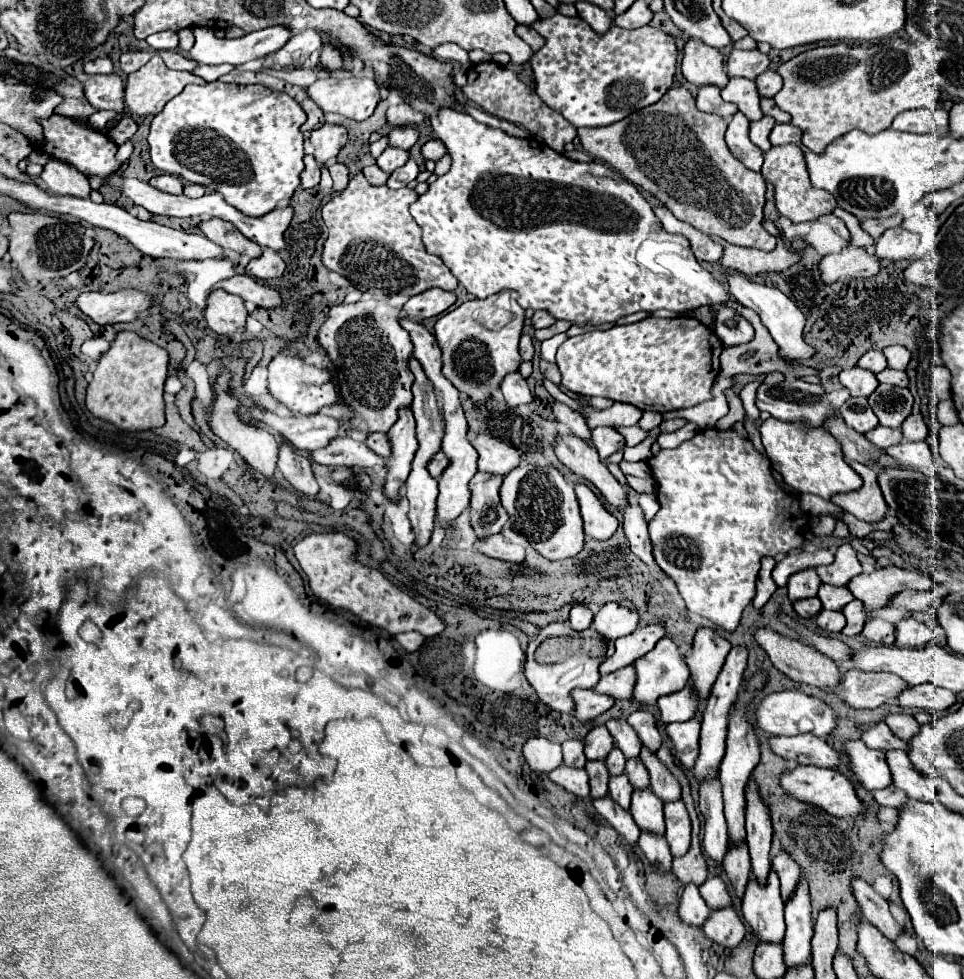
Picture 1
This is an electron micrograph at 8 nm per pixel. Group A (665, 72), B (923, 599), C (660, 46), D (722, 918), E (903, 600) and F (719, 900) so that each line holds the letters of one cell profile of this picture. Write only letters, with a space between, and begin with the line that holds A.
A C
B E
D
F

